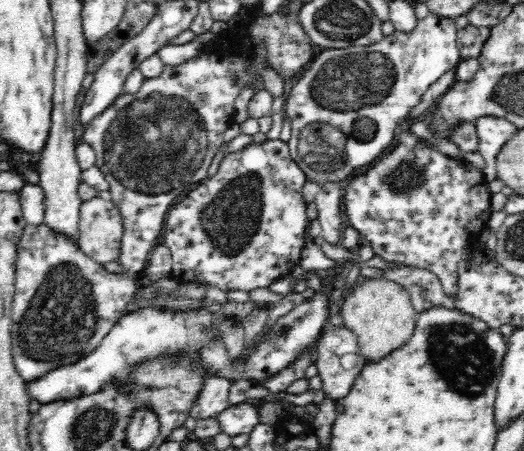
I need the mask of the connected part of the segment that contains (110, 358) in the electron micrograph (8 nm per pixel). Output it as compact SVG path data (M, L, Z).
M144 307L128 312L120 318L90 354L84 355L84 358L78 358L72 364L48 370L44 376L32 382L26 381L24 387L28 391L30 401L38 400L41 404L94 394L108 380L115 380L117 384L126 382L126 376L130 374L130 370L142 360L152 360L152 358L158 358L160 354L166 354L166 352L174 354L180 350L187 350L186 354L188 352L192 354L208 338L219 333L216 325L212 325L212 312L207 309L171 311L161 307Z

